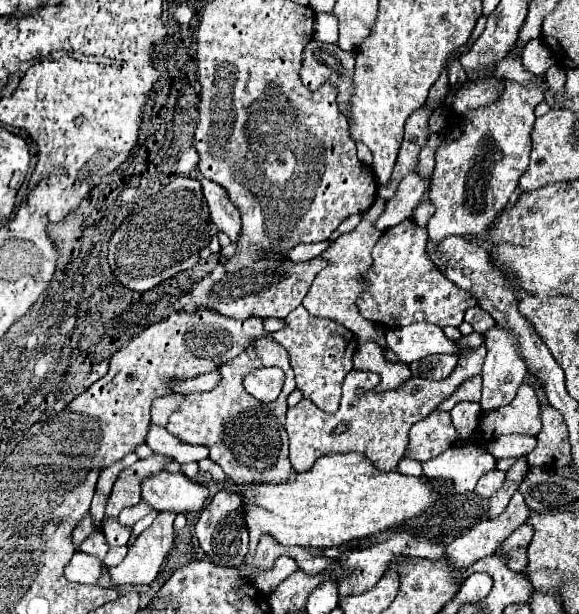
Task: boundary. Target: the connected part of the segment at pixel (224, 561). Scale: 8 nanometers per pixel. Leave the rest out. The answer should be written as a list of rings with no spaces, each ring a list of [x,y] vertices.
[[[220,489],[212,497],[212,501],[202,509],[200,519],[196,521],[194,535],[200,541],[202,549],[206,543],[204,551],[212,563],[222,567],[238,567],[248,553],[248,535],[246,535],[246,525],[242,523],[242,503],[238,503],[238,495],[226,495],[226,491]]]

